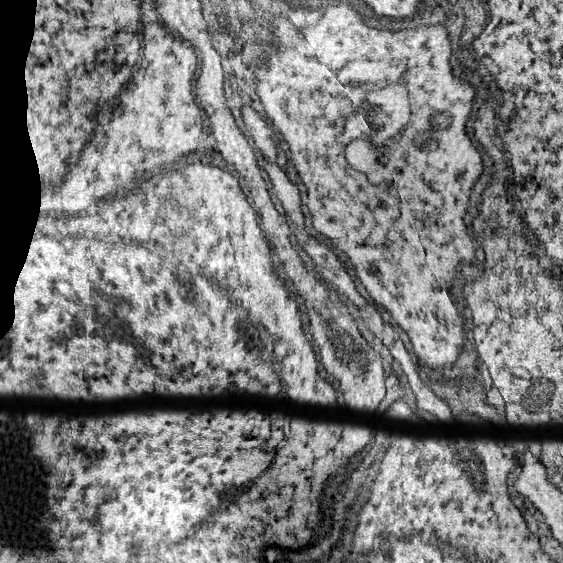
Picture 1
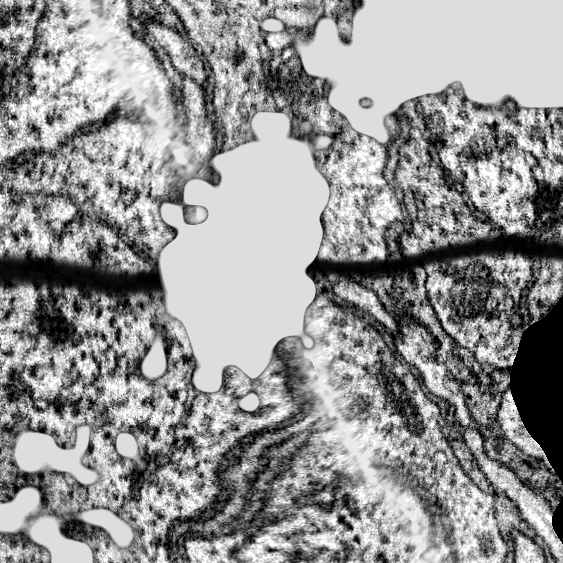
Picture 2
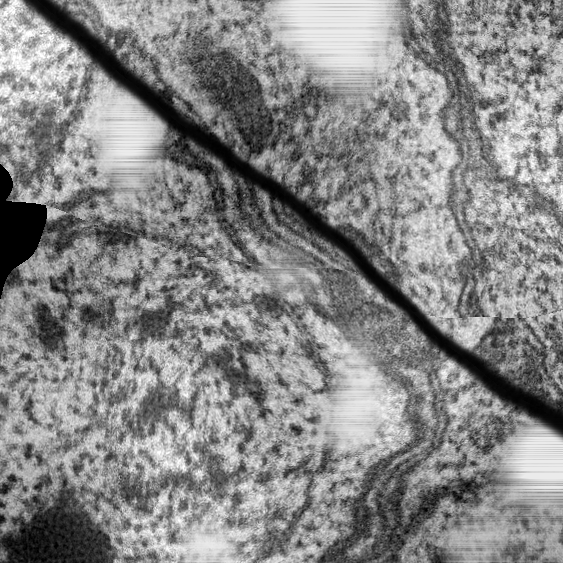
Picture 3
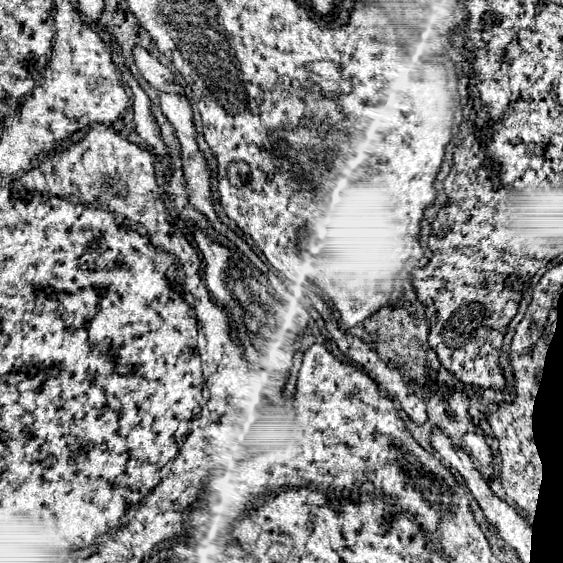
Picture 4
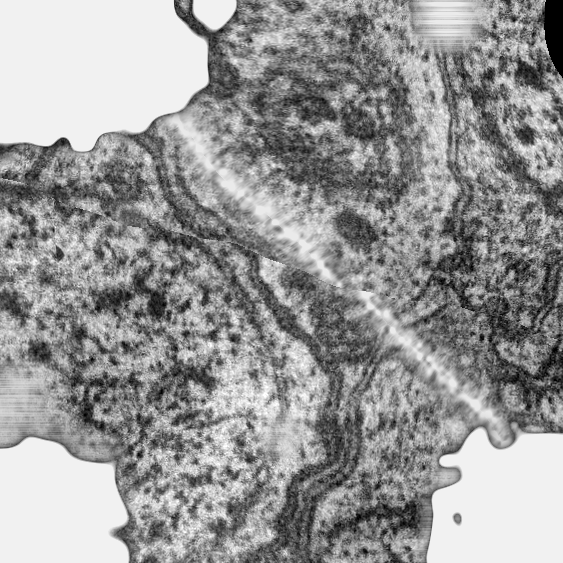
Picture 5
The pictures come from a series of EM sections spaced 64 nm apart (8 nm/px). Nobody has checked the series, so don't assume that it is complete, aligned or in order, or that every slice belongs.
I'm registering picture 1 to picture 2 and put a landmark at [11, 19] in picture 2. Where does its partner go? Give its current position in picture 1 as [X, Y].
[111, 58]

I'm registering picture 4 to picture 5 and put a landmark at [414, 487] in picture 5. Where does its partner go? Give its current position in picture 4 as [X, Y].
[340, 464]

